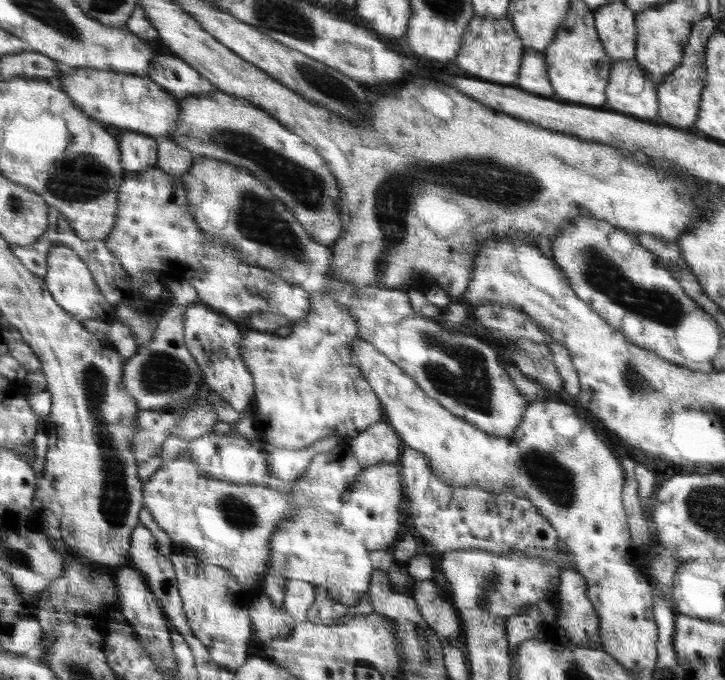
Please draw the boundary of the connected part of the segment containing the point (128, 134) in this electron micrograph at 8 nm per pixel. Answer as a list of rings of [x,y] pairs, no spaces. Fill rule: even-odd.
[[[126,130],[121,137],[121,149],[128,171],[147,171],[159,164],[160,146],[153,135]]]

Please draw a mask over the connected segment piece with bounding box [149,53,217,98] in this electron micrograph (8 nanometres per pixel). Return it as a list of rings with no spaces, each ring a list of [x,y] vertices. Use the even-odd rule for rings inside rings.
[[[162,54],[154,60],[149,75],[178,98],[196,98],[217,90],[208,79],[173,54]]]

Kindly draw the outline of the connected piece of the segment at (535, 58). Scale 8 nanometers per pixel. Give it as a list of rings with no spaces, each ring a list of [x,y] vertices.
[[[526,48],[522,59],[521,78],[518,79],[518,86],[526,88],[528,92],[538,92],[538,94],[550,96],[552,88],[550,88],[549,74],[546,74],[547,66],[544,53]]]

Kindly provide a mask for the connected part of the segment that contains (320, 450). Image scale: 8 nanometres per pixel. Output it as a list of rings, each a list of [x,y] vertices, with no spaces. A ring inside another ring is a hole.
[[[328,436],[328,438],[318,441],[313,446],[303,447],[302,449],[274,450],[269,448],[265,450],[268,470],[274,472],[274,476],[278,480],[287,483],[293,482],[306,472],[308,465],[316,455],[331,452],[335,447],[343,444],[350,444],[351,440],[350,437]]]

